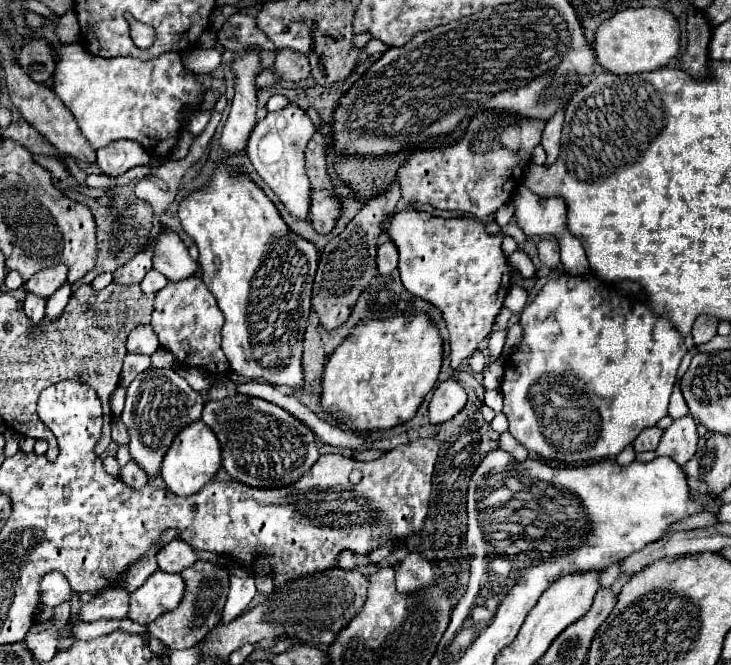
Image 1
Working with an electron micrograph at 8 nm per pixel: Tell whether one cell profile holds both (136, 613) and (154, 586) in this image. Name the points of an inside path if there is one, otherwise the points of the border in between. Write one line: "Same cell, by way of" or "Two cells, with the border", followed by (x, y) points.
Same cell, by way of (151, 604)

